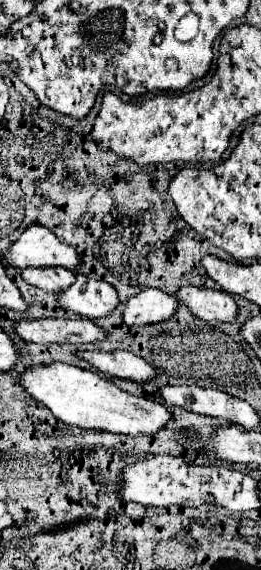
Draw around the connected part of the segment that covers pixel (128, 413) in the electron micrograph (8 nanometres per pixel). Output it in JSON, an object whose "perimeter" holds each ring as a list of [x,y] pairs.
{"perimeter":[[[51,363],[43,367],[33,367],[25,375],[21,375],[21,387],[25,391],[45,403],[57,419],[61,419],[67,425],[75,425],[81,429],[95,429],[95,431],[109,431],[117,435],[157,435],[165,425],[173,419],[173,413],[145,397],[135,397],[119,387],[115,387],[113,381],[101,379],[97,373],[65,365],[65,363]]]}

